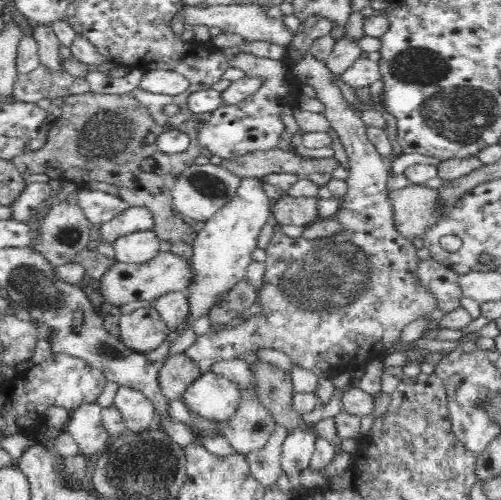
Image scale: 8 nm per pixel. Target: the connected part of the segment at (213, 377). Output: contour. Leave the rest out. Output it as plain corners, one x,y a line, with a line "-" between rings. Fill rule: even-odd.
208,370
186,388
181,400
196,417
227,422
241,403
241,393
233,381

